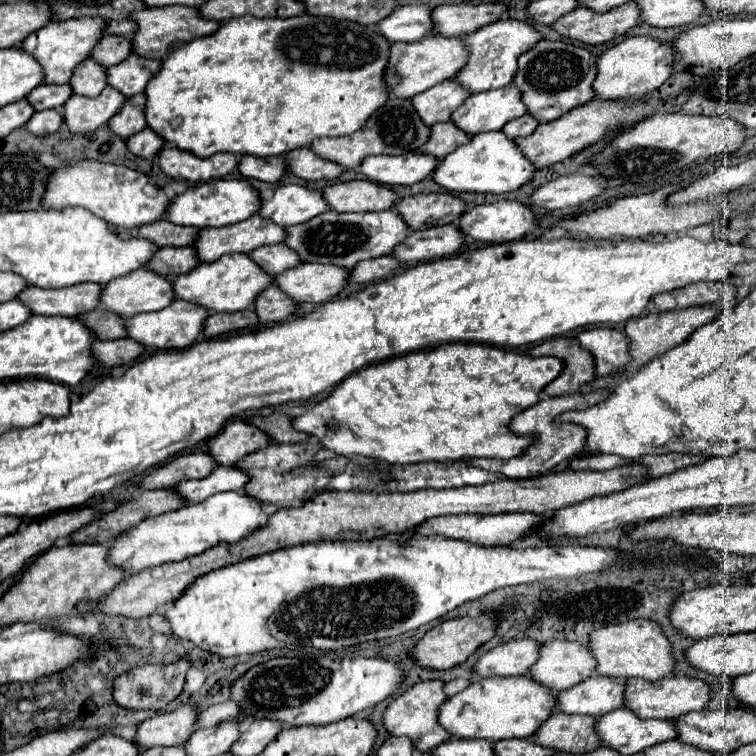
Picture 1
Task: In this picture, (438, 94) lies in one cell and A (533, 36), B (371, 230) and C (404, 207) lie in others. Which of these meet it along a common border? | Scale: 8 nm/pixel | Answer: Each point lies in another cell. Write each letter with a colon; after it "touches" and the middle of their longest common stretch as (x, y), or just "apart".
A: touches (462, 85)
B: apart
C: apart

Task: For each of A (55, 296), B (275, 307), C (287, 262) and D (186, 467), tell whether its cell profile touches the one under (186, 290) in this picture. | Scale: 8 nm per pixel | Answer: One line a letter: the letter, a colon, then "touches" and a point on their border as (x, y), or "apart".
A: apart
B: touches (260, 293)
C: touches (260, 265)
D: apart

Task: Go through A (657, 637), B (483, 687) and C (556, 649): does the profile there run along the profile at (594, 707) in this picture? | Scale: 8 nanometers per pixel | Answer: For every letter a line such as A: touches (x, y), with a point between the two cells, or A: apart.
A: touches (610, 676)
B: touches (556, 701)
C: touches (576, 683)

